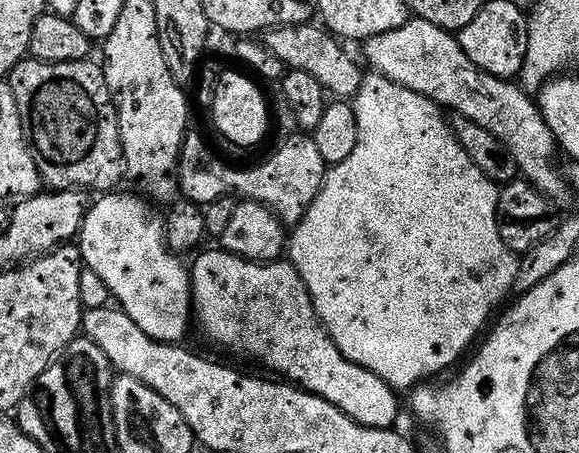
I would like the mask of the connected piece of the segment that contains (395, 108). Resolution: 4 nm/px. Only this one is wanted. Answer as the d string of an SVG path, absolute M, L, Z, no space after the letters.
M371 75L363 78L360 91L354 98L358 139L353 154L344 162L331 166L327 170L324 185L314 203L304 214L304 234L291 234L286 253L290 263L299 271L304 286L307 287L316 313L324 323L324 328L332 334L332 342L342 351L344 357L374 371L374 375L383 378L397 391L412 391L421 383L432 379L435 373L448 369L468 348L473 348L472 340L485 332L484 324L492 313L492 308L507 295L516 281L518 257L506 247L500 237L500 189L496 182L489 180L473 164L467 151L457 143L457 134L451 124L440 121L441 106L421 93L399 85L389 77Z

